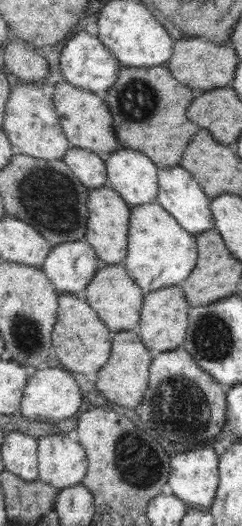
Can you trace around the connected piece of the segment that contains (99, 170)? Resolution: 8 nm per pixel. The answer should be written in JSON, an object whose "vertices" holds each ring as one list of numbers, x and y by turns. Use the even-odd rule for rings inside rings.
{"vertices":[[72,146,63,160,86,187,102,187,109,181,105,159,94,151]]}

